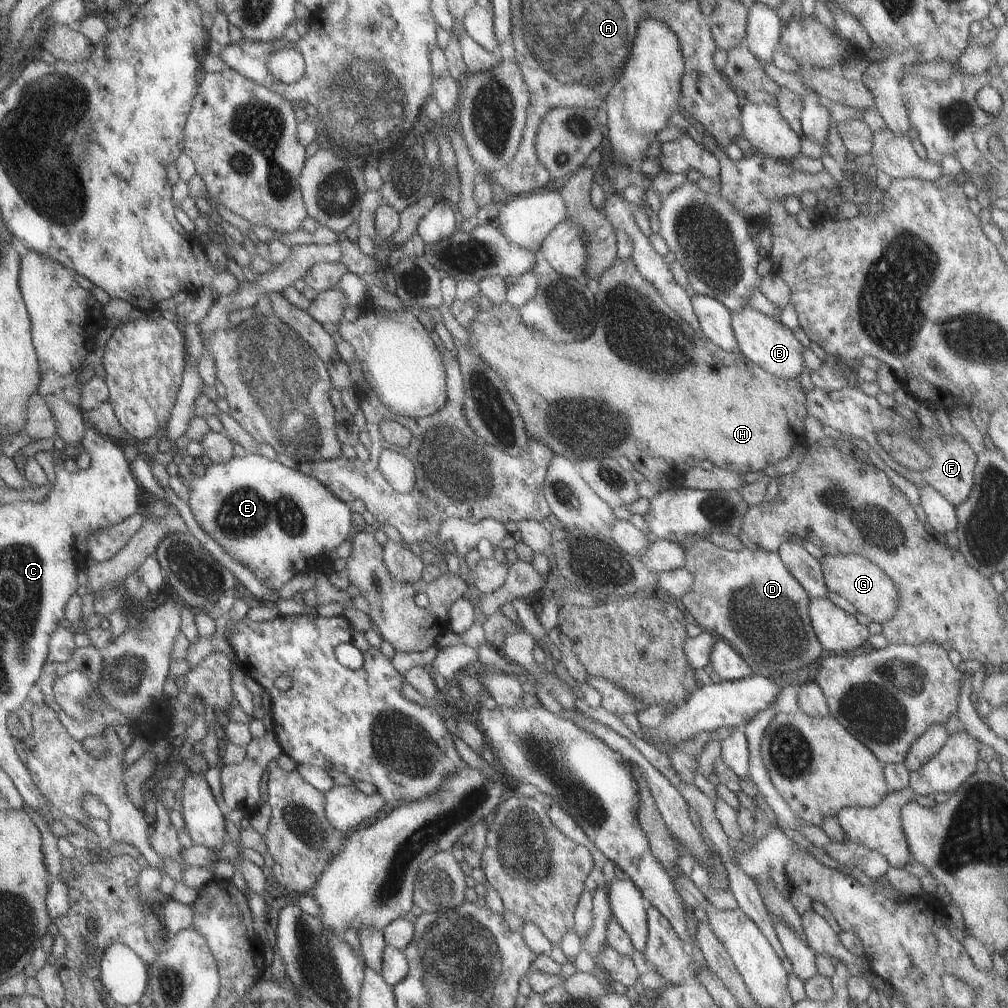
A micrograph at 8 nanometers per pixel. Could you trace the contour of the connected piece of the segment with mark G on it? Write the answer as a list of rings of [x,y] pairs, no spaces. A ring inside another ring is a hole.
[[[825,554],[817,562],[826,590],[849,602],[856,612],[879,625],[893,616],[899,600],[897,590],[875,564],[855,554]]]

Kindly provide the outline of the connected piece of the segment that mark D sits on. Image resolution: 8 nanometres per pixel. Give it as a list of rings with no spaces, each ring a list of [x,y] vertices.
[[[697,538],[683,550],[683,568],[693,578],[691,588],[678,599],[688,620],[703,632],[712,633],[725,641],[739,656],[743,656],[747,666],[751,664],[749,668],[755,676],[783,676],[783,672],[804,669],[824,654],[809,624],[807,604],[810,598],[787,573],[775,551],[745,547],[743,550],[728,552],[708,540]]]

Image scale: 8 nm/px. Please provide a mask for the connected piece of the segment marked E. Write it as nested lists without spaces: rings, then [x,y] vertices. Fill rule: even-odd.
[[[248,454],[245,456],[231,456],[227,462],[206,462],[205,472],[202,476],[196,476],[189,470],[189,466],[184,463],[178,465],[177,476],[184,479],[184,484],[188,485],[188,500],[187,506],[193,514],[193,519],[196,524],[213,540],[222,550],[230,557],[232,561],[236,560],[238,564],[243,565],[245,568],[254,574],[256,580],[265,583],[268,589],[278,590],[284,584],[286,584],[294,575],[296,570],[305,571],[309,569],[314,560],[319,560],[319,556],[327,558],[328,553],[337,548],[342,542],[348,540],[352,533],[351,526],[351,512],[350,502],[341,501],[335,498],[329,488],[325,488],[323,484],[319,484],[315,478],[303,474],[303,472],[297,471],[292,466],[283,465],[278,460],[269,461],[267,458],[260,456],[259,454]]]

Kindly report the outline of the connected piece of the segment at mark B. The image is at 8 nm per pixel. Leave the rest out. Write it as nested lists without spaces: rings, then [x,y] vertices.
[[[747,304],[735,314],[730,314],[729,326],[736,348],[748,362],[757,364],[758,368],[768,374],[775,374],[784,380],[799,377],[805,366],[801,355],[803,347],[781,322],[776,322],[771,316],[757,312]]]

